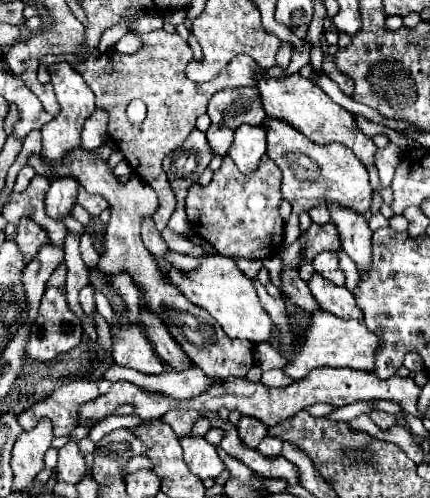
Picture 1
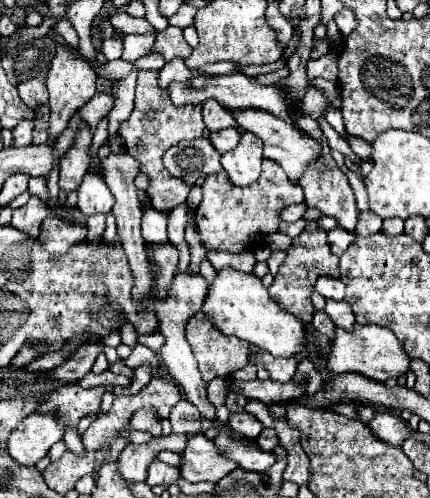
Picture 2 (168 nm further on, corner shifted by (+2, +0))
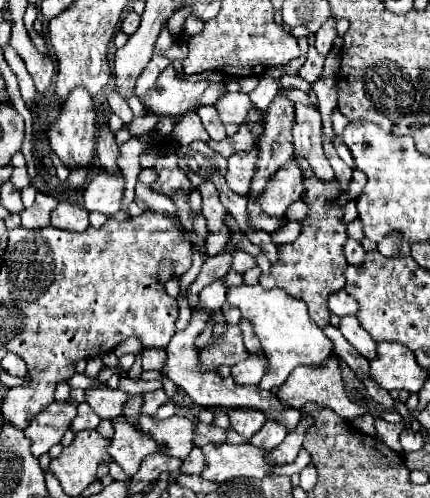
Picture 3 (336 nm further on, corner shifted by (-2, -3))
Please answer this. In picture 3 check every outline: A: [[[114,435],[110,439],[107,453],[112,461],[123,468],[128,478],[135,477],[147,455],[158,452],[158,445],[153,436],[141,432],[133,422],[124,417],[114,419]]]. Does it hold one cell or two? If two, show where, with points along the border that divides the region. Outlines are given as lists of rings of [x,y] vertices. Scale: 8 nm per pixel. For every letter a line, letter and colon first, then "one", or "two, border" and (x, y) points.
A: one

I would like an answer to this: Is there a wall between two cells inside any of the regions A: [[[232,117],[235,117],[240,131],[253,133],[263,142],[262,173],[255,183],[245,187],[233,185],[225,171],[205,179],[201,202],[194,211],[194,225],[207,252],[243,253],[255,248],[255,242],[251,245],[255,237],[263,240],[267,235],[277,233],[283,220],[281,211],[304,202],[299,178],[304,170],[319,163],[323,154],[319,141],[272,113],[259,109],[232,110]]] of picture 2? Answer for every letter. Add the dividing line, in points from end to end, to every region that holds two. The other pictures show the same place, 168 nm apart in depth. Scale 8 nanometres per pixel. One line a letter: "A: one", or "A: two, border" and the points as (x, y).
A: two, border (264, 159), (273, 160), (297, 184)

